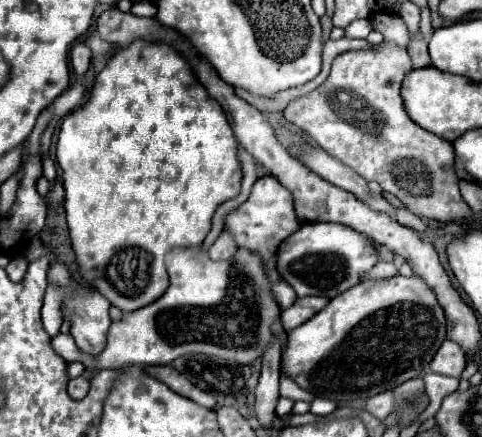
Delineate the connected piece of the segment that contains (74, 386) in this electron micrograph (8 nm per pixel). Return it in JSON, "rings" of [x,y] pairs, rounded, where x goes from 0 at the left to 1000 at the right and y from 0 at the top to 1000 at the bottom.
{"rings":[[[168,856],[168,860],[143,870],[143,906],[147,906],[151,915],[176,911],[180,897],[185,897],[185,870],[180,870],[180,860]]]}

